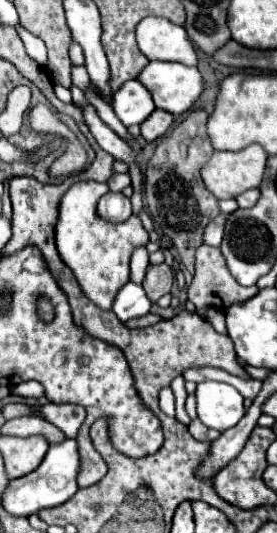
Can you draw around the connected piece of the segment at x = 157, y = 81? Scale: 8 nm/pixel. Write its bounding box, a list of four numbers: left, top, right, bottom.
[137,61,203,115]

